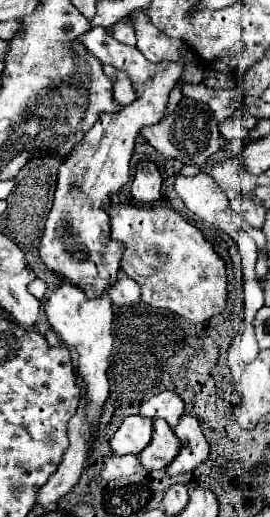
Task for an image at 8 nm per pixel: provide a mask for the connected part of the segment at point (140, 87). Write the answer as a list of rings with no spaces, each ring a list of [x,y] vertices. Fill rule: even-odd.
[[[98,26],[82,34],[78,42],[92,56],[104,60],[104,64],[124,70],[136,92],[136,100],[132,104],[122,106],[118,112],[102,112],[96,124],[74,146],[74,152],[60,164],[54,206],[46,220],[44,238],[40,240],[40,258],[44,264],[58,276],[84,288],[86,294],[94,298],[108,290],[110,282],[116,280],[122,258],[122,244],[110,236],[110,216],[104,206],[110,202],[112,194],[120,192],[120,188],[130,180],[130,158],[136,134],[140,128],[154,124],[164,116],[170,90],[180,82],[186,64],[198,64],[198,54],[184,42],[182,56],[176,62],[162,60],[154,64],[146,60],[136,46],[118,42],[112,34]]]

